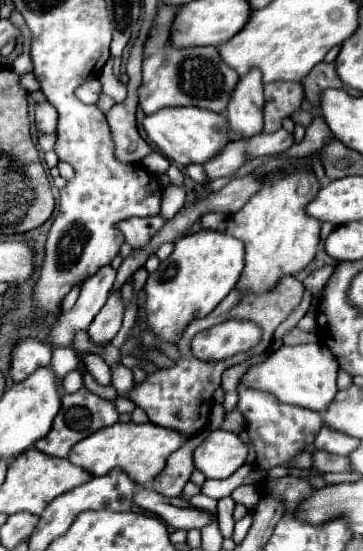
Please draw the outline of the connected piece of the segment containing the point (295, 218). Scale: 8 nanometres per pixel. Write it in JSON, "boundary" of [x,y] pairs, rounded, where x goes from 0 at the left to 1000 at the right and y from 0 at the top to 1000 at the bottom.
{"boundary":[[[821,303],[821,310],[799,310],[788,325],[766,325],[766,332],[733,332],[722,347],[705,347],[689,365],[645,390],[628,394],[628,416],[623,423],[661,434],[678,448],[678,485],[667,492],[667,503],[656,510],[656,525],[683,525],[694,532],[727,532],[733,525],[755,521],[777,499],[810,499],[832,492],[876,459],[882,452],[882,408],[876,397],[854,397],[843,390],[843,368],[865,361],[865,354],[882,347],[882,328],[871,314],[854,303]]]}

